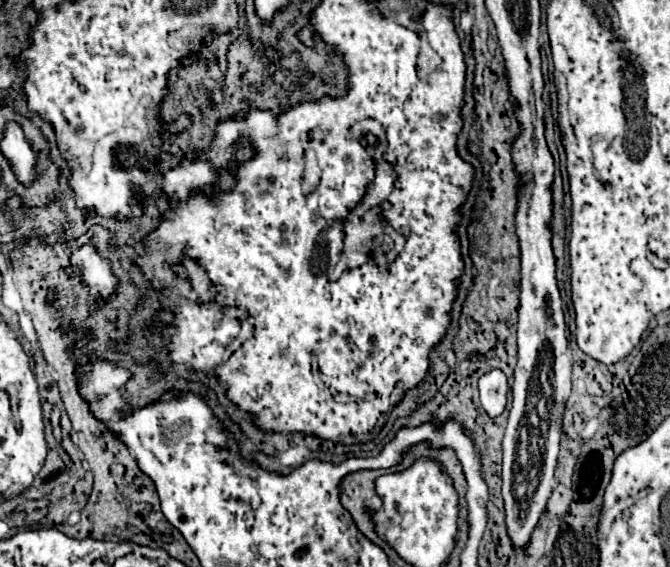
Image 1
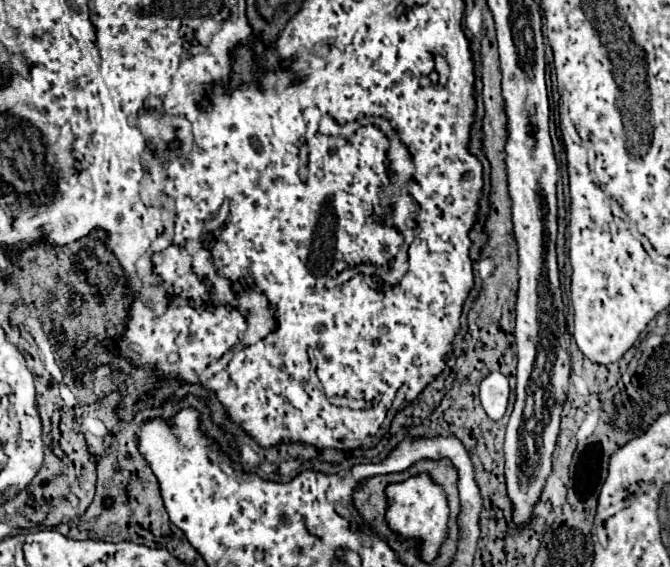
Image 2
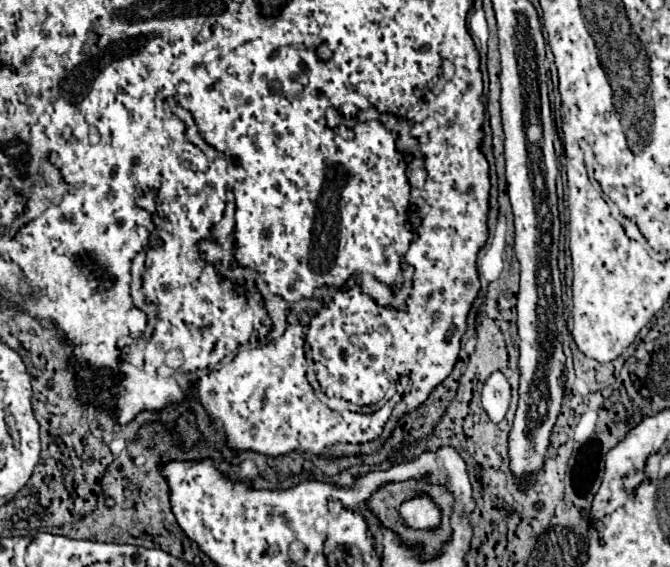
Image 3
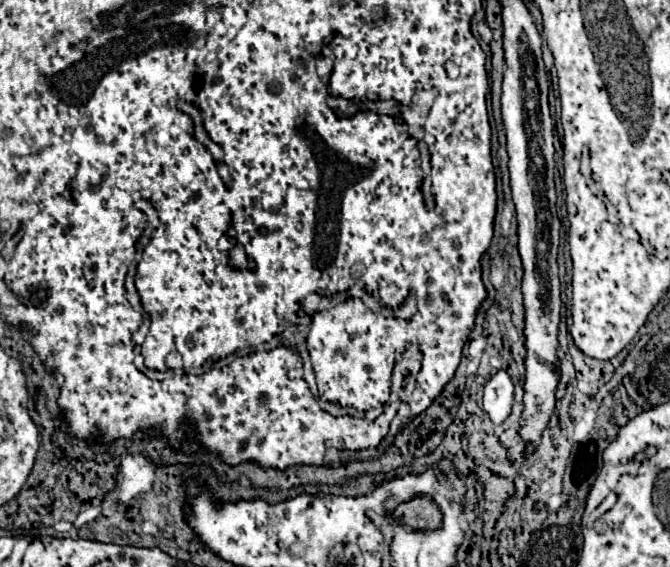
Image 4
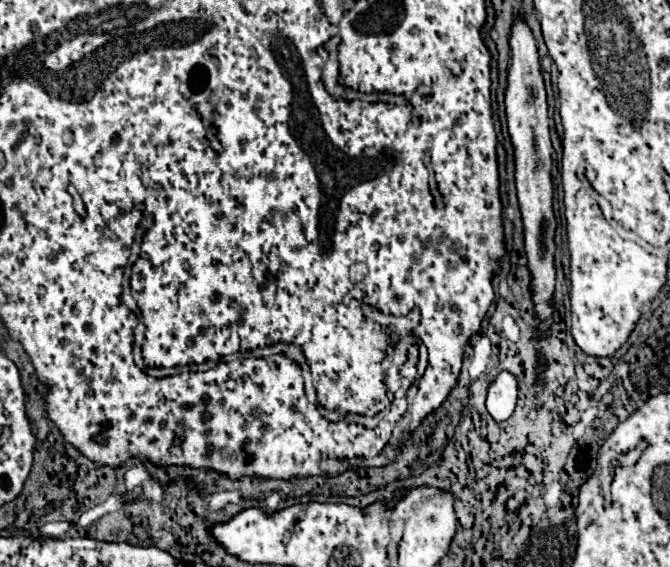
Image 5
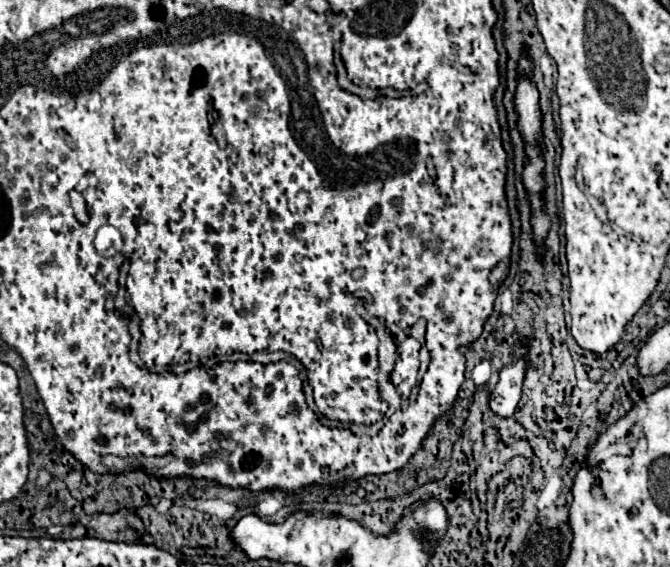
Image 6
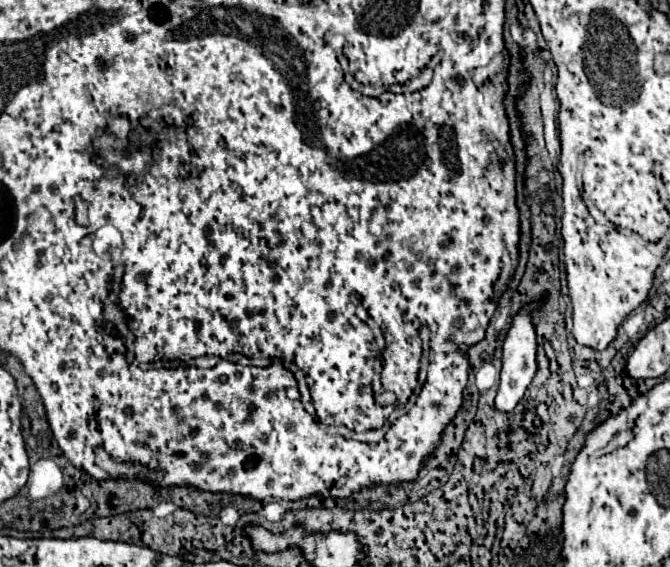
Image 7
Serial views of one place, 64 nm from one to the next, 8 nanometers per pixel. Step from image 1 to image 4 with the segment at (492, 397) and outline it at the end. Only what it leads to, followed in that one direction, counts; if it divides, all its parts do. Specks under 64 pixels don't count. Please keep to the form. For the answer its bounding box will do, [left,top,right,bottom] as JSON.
[484,370,514,424]

